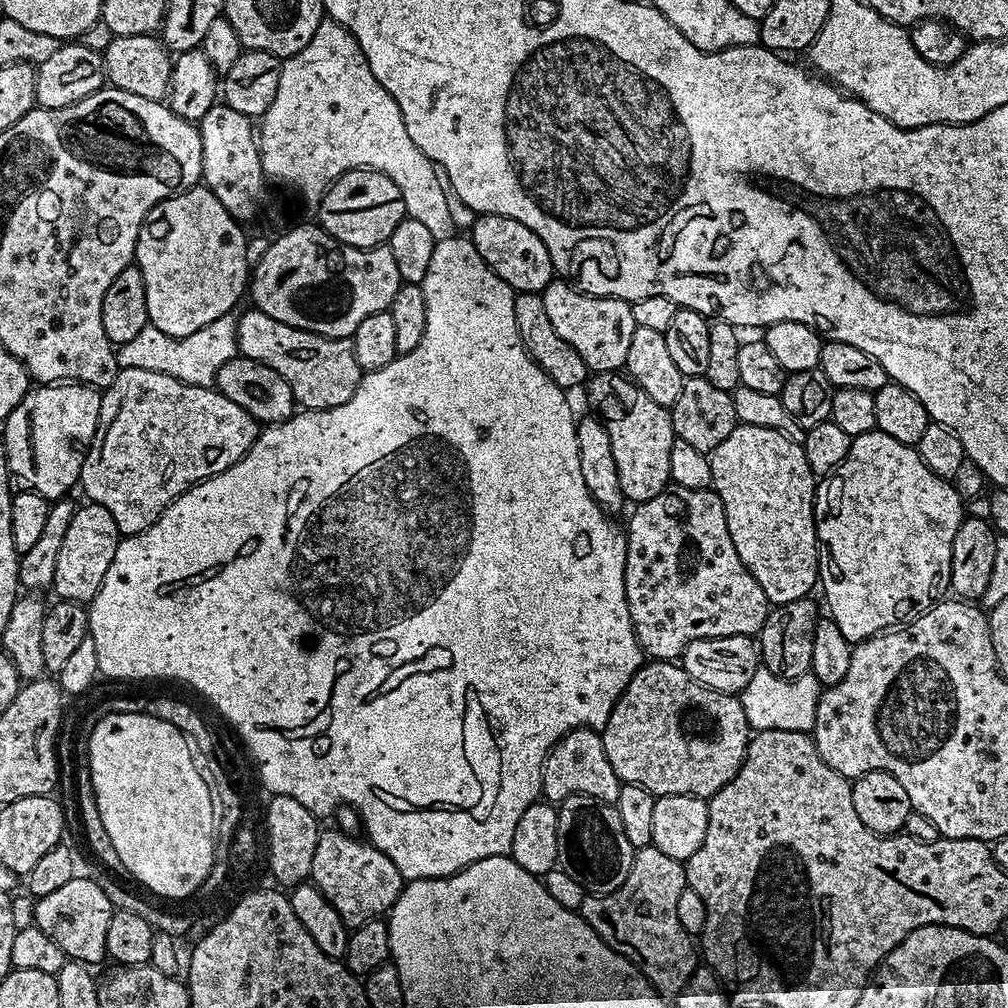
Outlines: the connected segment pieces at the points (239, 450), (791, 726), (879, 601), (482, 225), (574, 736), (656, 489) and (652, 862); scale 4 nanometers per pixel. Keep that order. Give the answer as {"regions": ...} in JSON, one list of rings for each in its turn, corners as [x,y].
{"regions":[[[[121,368],[120,373],[114,378],[110,387],[103,389],[100,397],[100,417],[96,433],[92,439],[92,444],[86,449],[84,454],[84,465],[80,471],[79,487],[84,488],[84,492],[91,503],[98,506],[106,506],[110,510],[110,515],[114,517],[114,522],[118,526],[121,537],[136,536],[139,532],[145,532],[157,518],[172,505],[173,500],[177,500],[186,490],[190,490],[195,484],[210,479],[211,476],[222,474],[226,469],[234,467],[246,453],[255,446],[262,431],[261,425],[248,413],[238,406],[238,402],[230,402],[215,387],[203,384],[187,384],[170,374],[162,374],[158,370],[134,370],[133,368]]],[[[763,666],[757,667],[754,678],[739,693],[740,705],[748,719],[749,729],[761,732],[767,728],[774,730],[794,730],[811,733],[816,726],[816,707],[820,701],[822,685],[815,676],[809,674],[796,680],[787,680],[770,674]]],[[[873,430],[861,436],[852,437],[852,445],[846,458],[828,482],[828,505],[824,509],[822,507],[819,509],[816,518],[816,538],[820,558],[818,584],[821,589],[824,587],[824,600],[828,603],[827,615],[838,626],[838,630],[842,630],[842,634],[850,642],[859,642],[891,629],[897,622],[907,621],[909,618],[919,616],[921,612],[928,611],[949,591],[952,582],[954,534],[958,534],[960,523],[966,518],[965,501],[961,500],[960,495],[957,494],[952,481],[944,480],[938,474],[934,474],[934,470],[926,466],[926,462],[913,445],[903,444],[898,442],[898,438],[890,438],[890,434]]],[[[477,215],[470,227],[470,239],[478,254],[482,254],[486,266],[490,266],[490,270],[494,270],[494,274],[516,292],[543,293],[544,287],[554,279],[552,259],[542,238],[514,218]]],[[[576,728],[566,733],[544,759],[542,796],[545,801],[559,802],[567,796],[589,796],[604,804],[615,805],[620,786],[618,774],[614,774],[614,766],[610,766],[610,758],[606,758],[604,737],[591,728]]],[[[597,372],[587,381],[588,400],[596,404],[595,411],[604,421],[604,429],[610,434],[610,450],[614,450],[614,466],[618,466],[618,478],[629,501],[649,500],[665,491],[670,484],[670,446],[673,442],[672,413],[664,408],[646,390],[642,390],[636,381],[624,374]]],[[[651,846],[637,848],[626,882],[605,896],[585,895],[578,913],[665,998],[675,998],[698,967],[698,952],[692,949],[693,937],[678,922],[678,898],[685,886],[686,868],[681,861]]]]}

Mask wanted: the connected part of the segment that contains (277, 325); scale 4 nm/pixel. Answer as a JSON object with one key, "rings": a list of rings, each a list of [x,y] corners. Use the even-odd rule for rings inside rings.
{"rings":[[[251,311],[244,317],[241,315],[236,325],[239,355],[262,362],[262,366],[270,366],[270,370],[278,370],[278,374],[286,378],[292,397],[301,409],[333,408],[342,406],[351,398],[362,375],[358,358],[354,358],[351,339],[339,340],[333,336],[307,332],[286,326],[286,322],[278,322],[265,312]]]}

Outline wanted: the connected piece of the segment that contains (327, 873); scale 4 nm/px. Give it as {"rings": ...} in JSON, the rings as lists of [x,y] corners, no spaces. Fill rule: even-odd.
{"rings":[[[335,826],[325,827],[318,838],[318,846],[314,846],[314,862],[312,863],[311,883],[324,895],[326,902],[338,910],[338,918],[348,929],[361,928],[366,922],[381,919],[385,914],[392,911],[394,902],[400,897],[400,889],[404,887],[406,881],[403,874],[367,839],[355,840],[355,835],[341,832]]]}

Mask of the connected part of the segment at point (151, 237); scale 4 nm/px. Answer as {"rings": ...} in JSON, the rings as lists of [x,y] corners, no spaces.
{"rings":[[[203,186],[185,188],[158,202],[146,214],[138,234],[134,263],[142,270],[146,282],[146,310],[155,328],[171,336],[185,336],[233,311],[232,307],[250,284],[250,261],[246,254],[249,237],[240,228],[243,228],[241,221],[233,218],[212,191]]]}

